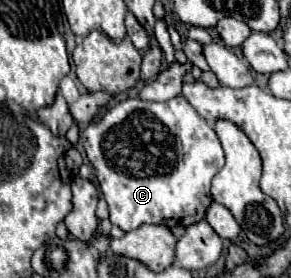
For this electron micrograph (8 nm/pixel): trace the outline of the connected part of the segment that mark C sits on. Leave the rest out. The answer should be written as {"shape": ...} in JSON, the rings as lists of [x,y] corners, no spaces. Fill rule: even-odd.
{"shape":[[[183,95],[163,103],[143,101],[139,97],[119,101],[115,107],[107,109],[103,117],[91,121],[85,127],[83,147],[95,175],[99,175],[99,187],[111,213],[109,219],[123,231],[133,231],[143,223],[187,227],[201,221],[213,201],[209,193],[211,179],[225,163],[223,149],[213,127],[203,121],[203,117],[189,105]]]}

